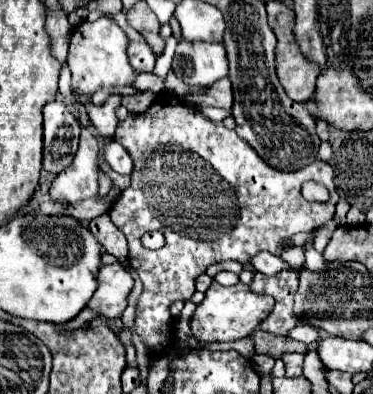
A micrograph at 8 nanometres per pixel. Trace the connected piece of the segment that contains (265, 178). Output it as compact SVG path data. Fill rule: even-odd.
M164 92L164 96L156 96L156 100L152 102L152 106L150 106L144 114L128 114L128 118L126 118L124 122L118 122L118 128L116 128L116 132L114 132L114 140L120 142L120 144L128 150L128 154L132 156L132 160L134 160L134 172L132 172L132 184L130 184L130 186L120 194L120 198L112 204L108 216L110 216L110 220L114 222L114 226L120 228L120 230L126 234L126 238L128 238L128 248L130 248L130 254L128 254L130 266L134 268L134 272L138 274L138 278L142 280L142 286L144 286L144 288L142 288L142 294L140 294L138 300L136 300L136 318L134 318L134 324L132 324L130 328L122 328L120 334L118 334L120 342L122 342L124 346L130 344L132 334L136 334L136 336L140 336L140 340L144 342L144 346L146 346L146 350L148 350L150 354L162 354L162 352L166 352L166 350L172 346L172 342L174 342L174 318L172 318L172 314L170 314L170 306L172 306L176 300L186 302L186 300L192 298L192 294L194 294L194 282L196 282L196 278L198 278L200 274L206 272L208 266L218 264L218 262L226 262L226 260L236 260L236 262L240 262L240 264L246 264L246 262L250 262L258 252L270 252L270 254L274 254L274 256L280 256L282 250L286 248L286 240L290 240L294 234L318 230L322 224L326 224L328 220L334 218L334 206L336 206L336 202L338 202L340 196L338 196L336 186L334 186L334 170L332 170L332 166L330 166L328 162L324 162L324 160L314 160L312 164L308 164L306 168L300 168L300 170L296 170L296 172L284 172L284 170L272 168L272 166L268 166L268 164L256 154L256 150L248 148L248 142L244 142L234 130L228 130L222 122L210 122L210 120L204 118L198 110L192 110L192 108L184 106L184 104L180 102L180 98L178 98L176 94L172 94L172 92ZM310 180L312 180L312 182L320 182L320 184L324 184L324 186L328 188L328 192L330 192L330 200L328 200L328 202L324 202L324 204L322 204L322 202L308 202L308 200L300 194L302 184L304 184L304 182L310 182ZM150 230L160 230L160 232L164 232L166 244L164 244L162 248L158 248L158 250L148 250L148 248L144 248L144 246L140 244L140 236L142 236L144 232L150 232Z

